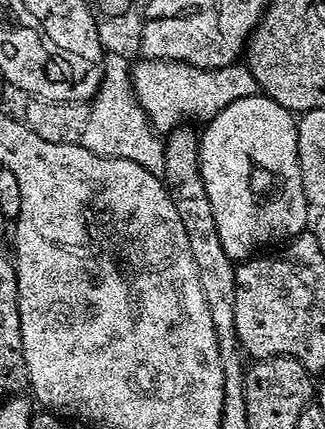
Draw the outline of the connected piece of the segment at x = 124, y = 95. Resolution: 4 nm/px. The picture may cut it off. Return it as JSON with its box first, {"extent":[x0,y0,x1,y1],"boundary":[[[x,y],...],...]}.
{"extent":[79,54,165,178],"boundary":[[[107,54],[104,58],[103,79],[90,105],[89,121],[79,139],[82,147],[96,154],[128,159],[142,165],[147,172],[163,178],[165,173],[165,142],[148,120],[148,115],[134,93],[131,60]]]}

